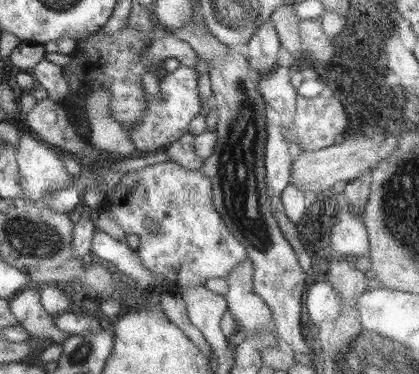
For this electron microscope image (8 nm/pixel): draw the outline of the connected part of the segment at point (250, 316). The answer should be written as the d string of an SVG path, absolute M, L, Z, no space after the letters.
M250 258L242 260L240 264L236 264L230 270L230 274L223 277L228 283L228 290L226 290L226 295L224 296L228 305L227 309L232 311L239 329L244 332L262 332L262 330L266 330L266 328L270 328L270 325L273 325L272 313L266 302L262 301L259 295L256 295L252 287L252 273L254 273L254 268Z

